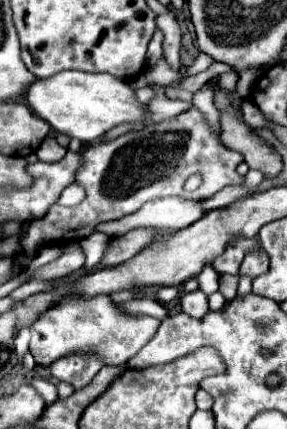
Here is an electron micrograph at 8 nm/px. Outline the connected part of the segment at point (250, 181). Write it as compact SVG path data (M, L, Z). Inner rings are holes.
M250 169L246 175L244 175L244 187L246 189L250 189L250 191L254 191L260 183L262 183L262 179L264 179L264 175L260 173L260 171L254 171L254 169Z

